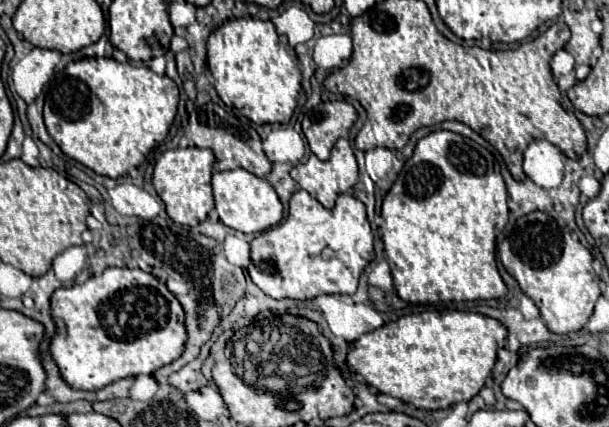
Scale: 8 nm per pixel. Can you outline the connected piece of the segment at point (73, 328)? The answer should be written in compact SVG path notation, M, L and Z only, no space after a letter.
M106 268L100 276L90 276L84 284L74 284L68 288L58 288L52 296L50 296L50 314L52 314L52 322L56 324L56 334L50 338L48 350L54 358L54 362L60 368L60 376L62 380L74 388L74 390L100 390L120 378L128 378L128 376L140 376L140 374L152 374L154 370L170 364L172 360L176 360L176 356L180 356L180 352L184 350L184 340L186 340L186 332L184 332L184 310L180 306L180 302L176 300L176 296L166 288L164 282L160 282L158 278L154 278L148 272L142 272L140 268Z

